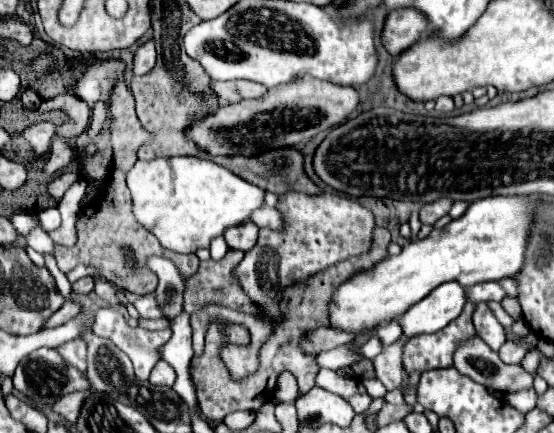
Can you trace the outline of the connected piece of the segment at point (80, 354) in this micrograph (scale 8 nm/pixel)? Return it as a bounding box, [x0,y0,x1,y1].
[64,338,88,376]

